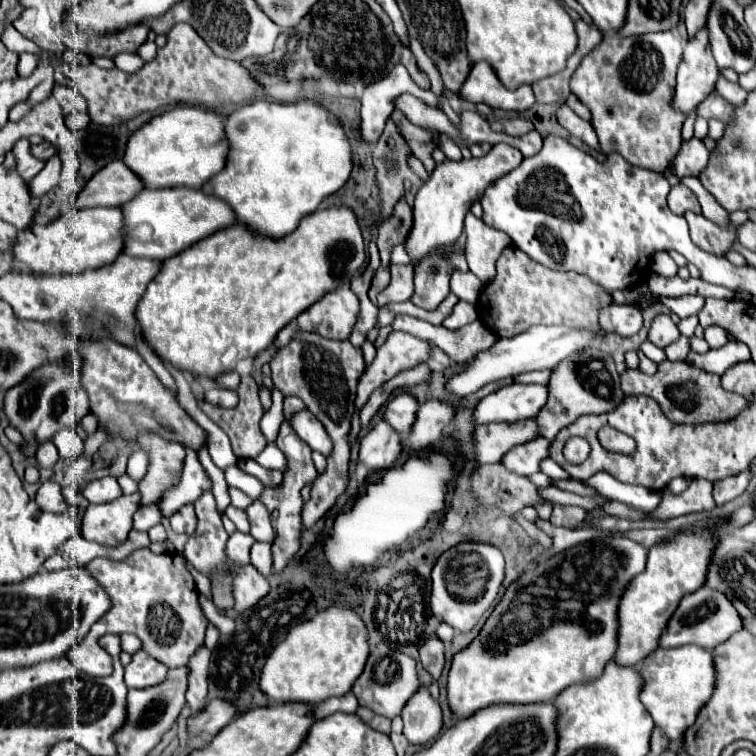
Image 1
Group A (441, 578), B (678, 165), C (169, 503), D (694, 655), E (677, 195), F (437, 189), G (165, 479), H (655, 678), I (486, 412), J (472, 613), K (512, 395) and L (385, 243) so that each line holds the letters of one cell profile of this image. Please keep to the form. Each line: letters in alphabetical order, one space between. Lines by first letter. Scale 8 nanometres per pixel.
A J
B
C
D H
E
F
G
I K
L

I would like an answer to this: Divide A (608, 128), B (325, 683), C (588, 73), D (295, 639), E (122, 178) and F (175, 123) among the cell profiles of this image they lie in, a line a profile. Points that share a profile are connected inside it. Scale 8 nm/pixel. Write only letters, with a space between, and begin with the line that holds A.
A C
B D
E
F

